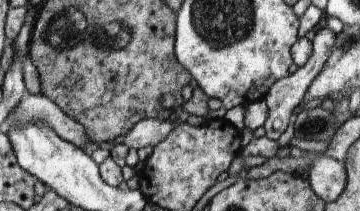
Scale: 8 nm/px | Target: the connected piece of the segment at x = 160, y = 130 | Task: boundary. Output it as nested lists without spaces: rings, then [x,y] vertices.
[[[149,117],[140,120],[126,135],[125,143],[128,148],[131,146],[137,150],[143,146],[153,146],[159,144],[174,129],[171,118],[159,120]]]

